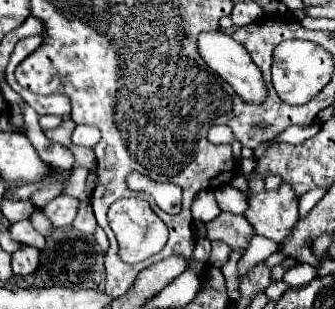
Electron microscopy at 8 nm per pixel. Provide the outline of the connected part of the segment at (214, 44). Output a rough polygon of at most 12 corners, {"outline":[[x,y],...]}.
{"outline":[[223,31],[201,33],[199,53],[249,105],[267,99],[261,69]]}

